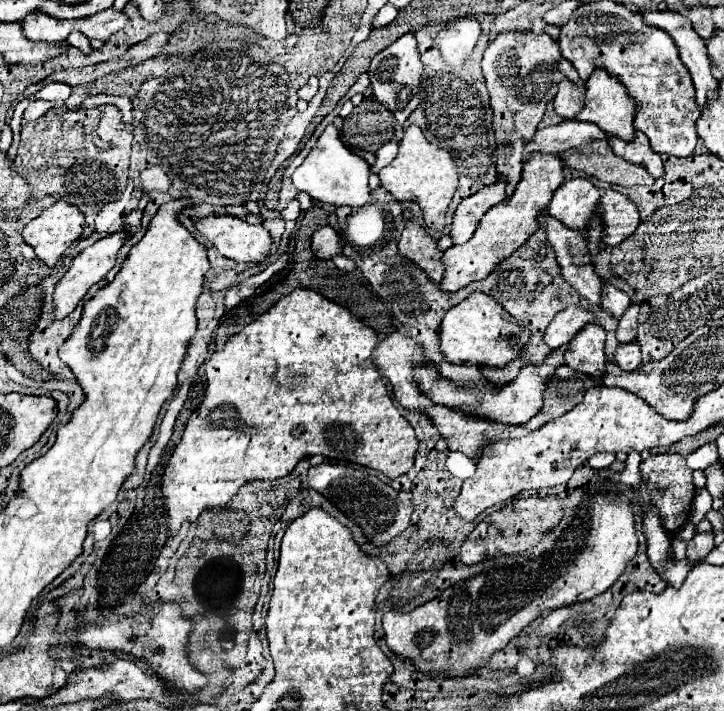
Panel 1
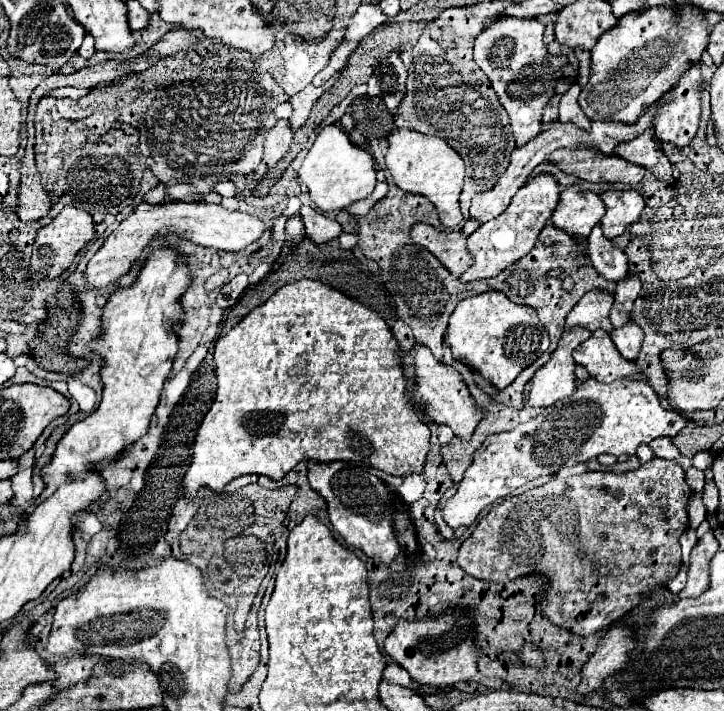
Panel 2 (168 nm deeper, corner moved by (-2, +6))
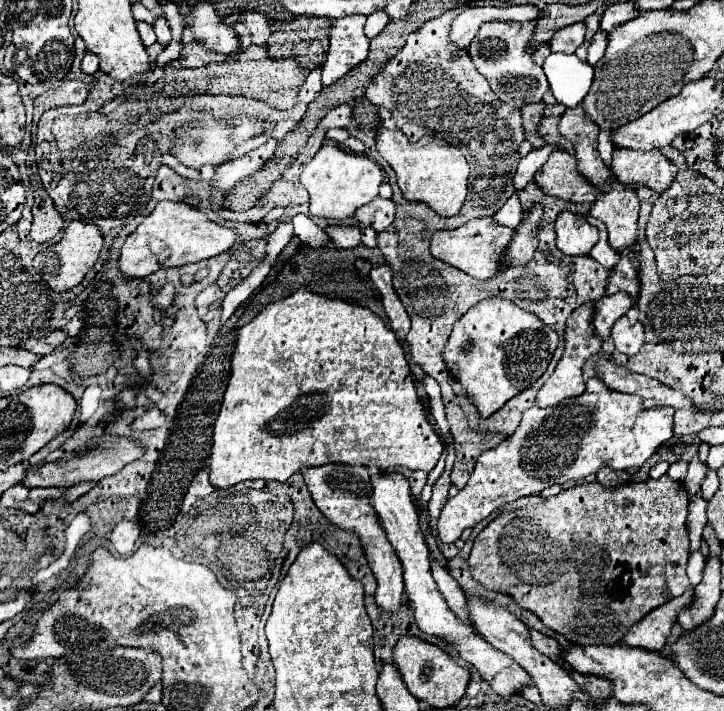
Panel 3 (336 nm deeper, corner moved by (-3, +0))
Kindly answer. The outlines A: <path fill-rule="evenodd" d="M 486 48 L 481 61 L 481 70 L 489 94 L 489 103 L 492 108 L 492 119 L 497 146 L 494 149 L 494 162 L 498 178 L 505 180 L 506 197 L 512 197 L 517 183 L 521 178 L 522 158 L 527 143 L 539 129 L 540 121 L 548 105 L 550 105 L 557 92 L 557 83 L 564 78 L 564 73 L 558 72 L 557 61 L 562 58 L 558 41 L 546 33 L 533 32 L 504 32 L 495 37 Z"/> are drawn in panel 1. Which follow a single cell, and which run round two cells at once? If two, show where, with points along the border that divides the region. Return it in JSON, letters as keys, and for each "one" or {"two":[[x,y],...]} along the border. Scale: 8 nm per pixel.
{"A":"one"}

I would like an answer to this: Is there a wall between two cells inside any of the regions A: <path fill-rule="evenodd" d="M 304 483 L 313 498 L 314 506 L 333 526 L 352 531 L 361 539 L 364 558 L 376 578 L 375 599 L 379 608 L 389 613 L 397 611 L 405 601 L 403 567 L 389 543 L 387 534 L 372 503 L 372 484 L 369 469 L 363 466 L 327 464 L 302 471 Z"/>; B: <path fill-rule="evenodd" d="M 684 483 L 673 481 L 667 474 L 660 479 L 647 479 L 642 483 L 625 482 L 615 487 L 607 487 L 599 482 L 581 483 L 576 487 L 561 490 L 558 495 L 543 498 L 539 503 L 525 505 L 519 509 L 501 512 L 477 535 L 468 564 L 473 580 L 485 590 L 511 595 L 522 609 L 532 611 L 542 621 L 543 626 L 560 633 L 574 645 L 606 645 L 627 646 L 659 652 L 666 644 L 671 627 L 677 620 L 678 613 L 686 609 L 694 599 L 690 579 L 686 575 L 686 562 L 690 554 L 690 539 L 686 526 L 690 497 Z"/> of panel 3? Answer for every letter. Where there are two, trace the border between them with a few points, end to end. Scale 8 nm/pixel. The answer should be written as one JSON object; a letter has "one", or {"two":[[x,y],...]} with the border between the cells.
{"A":"one","B":{"two":[[690,589],[656,606],[635,622],[618,643]]}}

